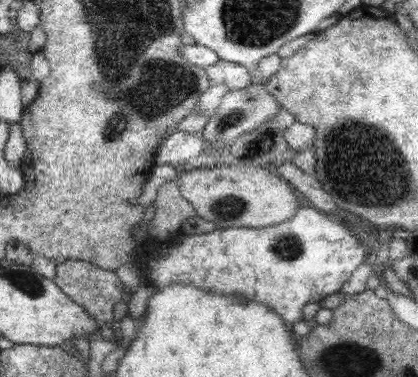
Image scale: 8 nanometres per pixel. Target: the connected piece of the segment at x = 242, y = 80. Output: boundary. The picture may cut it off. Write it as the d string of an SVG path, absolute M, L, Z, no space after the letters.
M217 61L206 68L211 86L225 86L230 92L245 90L253 84L250 71L239 64Z

